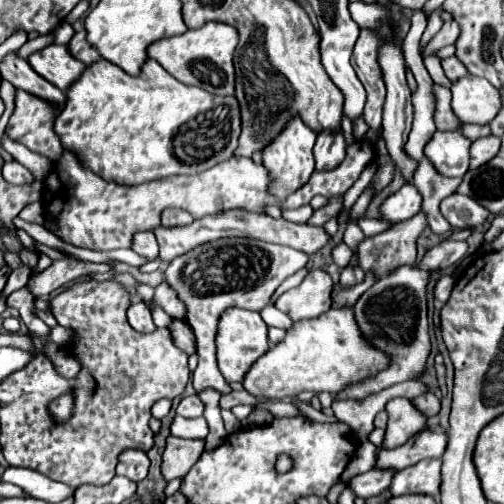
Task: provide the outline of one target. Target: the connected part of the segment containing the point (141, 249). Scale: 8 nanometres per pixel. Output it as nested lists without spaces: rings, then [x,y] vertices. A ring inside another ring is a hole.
[[[138,232],[138,234],[134,234],[134,244],[130,248],[136,254],[140,254],[140,256],[144,256],[148,260],[152,260],[152,258],[158,256],[158,242],[156,242],[154,234],[150,234],[150,232]]]

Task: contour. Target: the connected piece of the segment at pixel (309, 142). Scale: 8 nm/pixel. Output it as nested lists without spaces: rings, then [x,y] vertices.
[[[294,118],[286,126],[286,130],[280,136],[276,136],[276,140],[270,146],[266,146],[262,150],[264,166],[270,174],[268,192],[272,196],[276,196],[278,200],[286,200],[288,194],[302,188],[302,184],[306,184],[306,180],[310,180],[310,176],[314,172],[314,156],[312,156],[314,142],[316,142],[316,134],[300,118]]]

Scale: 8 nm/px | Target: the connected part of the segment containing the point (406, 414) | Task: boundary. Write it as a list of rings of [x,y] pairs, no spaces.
[[[392,398],[386,404],[386,410],[390,418],[382,448],[396,448],[426,428],[428,418],[422,416],[422,412],[418,412],[418,408],[414,408],[412,400],[408,398]]]

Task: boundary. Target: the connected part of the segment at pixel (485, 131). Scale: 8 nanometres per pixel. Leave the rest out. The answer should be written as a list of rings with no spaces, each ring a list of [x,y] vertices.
[[[464,123],[461,128],[462,133],[468,137],[472,142],[480,137],[490,135],[490,127],[488,125],[476,125]]]

